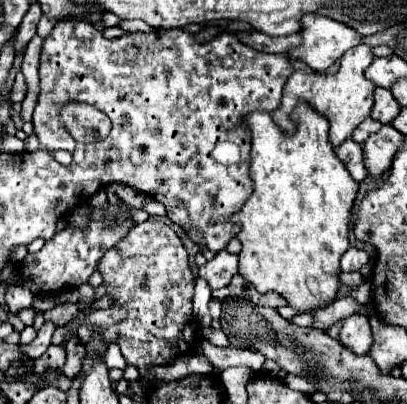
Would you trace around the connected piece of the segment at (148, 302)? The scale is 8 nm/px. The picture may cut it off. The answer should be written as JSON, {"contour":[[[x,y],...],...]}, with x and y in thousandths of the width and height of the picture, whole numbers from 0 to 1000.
{"contour":[[[391,545],[332,554],[327,569],[248,639],[243,673],[253,678],[263,728],[278,733],[287,757],[229,767],[214,782],[189,822],[204,847],[229,817],[248,822],[263,851],[273,842],[292,847],[302,886],[312,901],[337,906],[346,931],[361,931],[361,911],[376,901],[425,896],[440,851],[459,851],[459,842],[464,851],[479,851],[469,772],[479,693],[464,668],[450,599],[420,559]]]}

